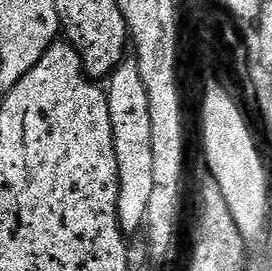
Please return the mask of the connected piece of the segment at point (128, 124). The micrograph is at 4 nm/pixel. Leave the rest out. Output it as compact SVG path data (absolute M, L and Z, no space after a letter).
M126 60L107 79L111 132L115 140L115 160L119 164L119 204L117 219L121 233L130 236L143 230L147 204L151 204L153 153L151 153L151 104L136 61Z

